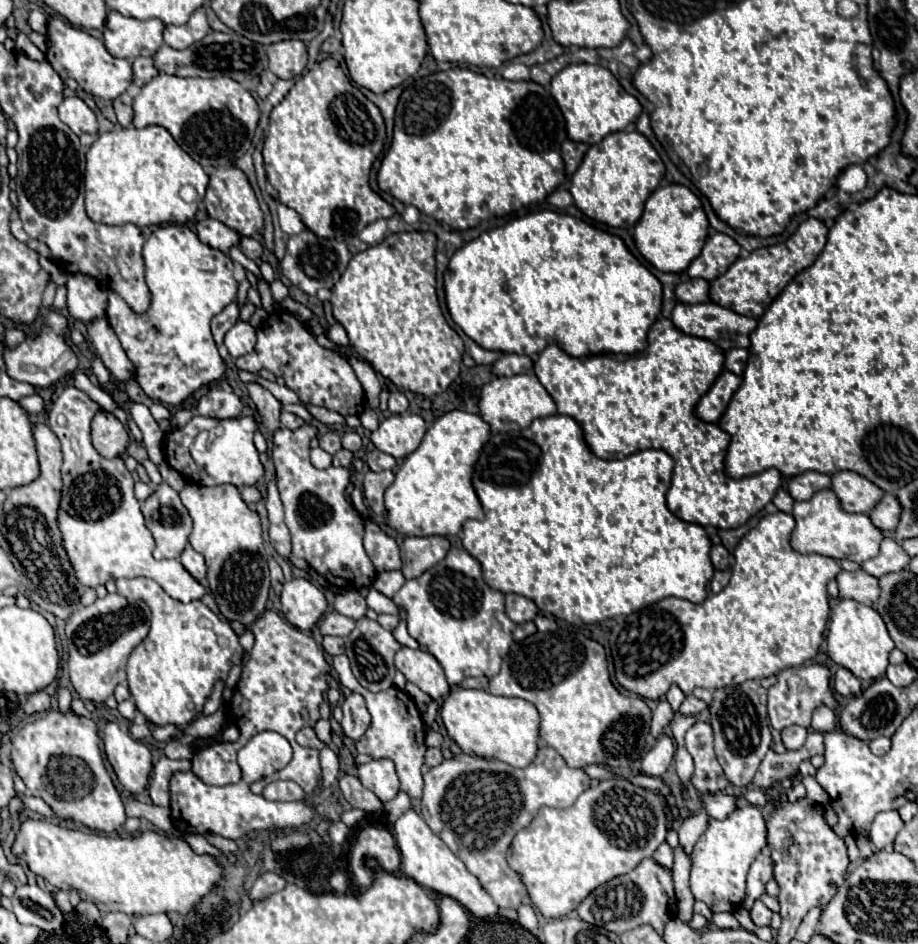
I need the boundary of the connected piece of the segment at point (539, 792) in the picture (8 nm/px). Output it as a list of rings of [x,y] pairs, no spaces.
[[[540,746],[536,760],[518,770],[500,760],[486,760],[468,754],[456,754],[452,760],[444,760],[424,774],[424,794],[422,794],[422,818],[430,830],[444,840],[444,844],[466,864],[466,868],[480,880],[482,888],[492,896],[492,900],[502,908],[516,908],[526,898],[526,888],[516,870],[506,862],[506,850],[522,828],[526,828],[542,806],[568,808],[576,798],[590,786],[590,778],[584,770],[570,768],[564,758],[550,746]]]

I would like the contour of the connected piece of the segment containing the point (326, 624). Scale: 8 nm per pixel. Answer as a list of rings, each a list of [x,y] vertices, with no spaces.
[[[332,612],[332,614],[326,614],[320,622],[318,622],[318,628],[320,632],[326,636],[340,636],[340,638],[346,638],[352,628],[354,628],[354,620],[348,618],[348,616],[342,616],[338,612]]]

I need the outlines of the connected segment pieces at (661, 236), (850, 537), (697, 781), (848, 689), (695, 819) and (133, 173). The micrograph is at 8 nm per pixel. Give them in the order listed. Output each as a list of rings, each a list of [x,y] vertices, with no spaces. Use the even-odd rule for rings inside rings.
[[[662,184],[646,202],[644,214],[634,228],[634,240],[640,254],[662,272],[684,272],[700,254],[710,232],[700,198],[682,184]]]
[[[822,490],[816,492],[810,500],[796,502],[792,514],[796,518],[796,528],[792,532],[792,548],[800,554],[822,554],[836,560],[846,558],[862,564],[868,558],[878,556],[880,552],[880,542],[884,540],[882,530],[876,528],[866,514],[844,512],[838,496],[832,490]]]
[[[696,722],[686,734],[686,748],[694,758],[696,776],[692,776],[692,786],[702,794],[716,794],[730,786],[724,776],[722,766],[716,760],[712,748],[712,728],[708,722]]]
[[[838,668],[834,674],[834,690],[842,696],[858,696],[862,692],[862,684],[848,668]]]
[[[696,810],[692,812],[684,822],[682,826],[678,828],[678,836],[680,836],[680,844],[684,846],[684,850],[690,854],[692,852],[692,846],[696,844],[696,840],[704,834],[704,830],[708,828],[708,814],[706,810]]]
[[[162,126],[116,128],[102,132],[86,152],[86,212],[102,224],[188,224],[194,220],[198,202],[204,198],[208,174],[192,160]],[[192,186],[198,192],[194,202],[180,198],[180,188]]]

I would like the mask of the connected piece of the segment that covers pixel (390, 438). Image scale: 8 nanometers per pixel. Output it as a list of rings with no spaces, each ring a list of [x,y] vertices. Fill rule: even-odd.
[[[396,414],[380,422],[378,430],[372,432],[372,442],[378,450],[398,458],[412,454],[426,434],[426,422],[418,414]]]

